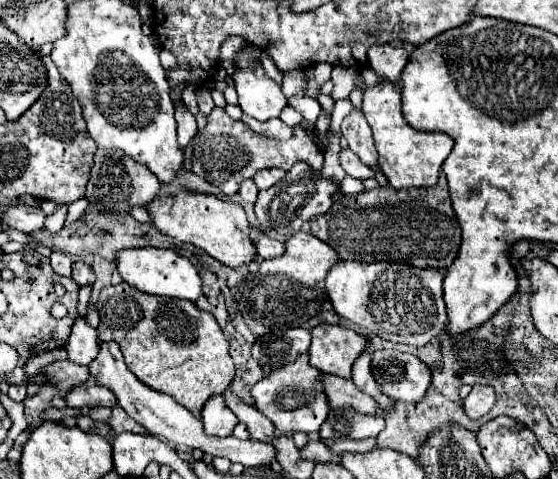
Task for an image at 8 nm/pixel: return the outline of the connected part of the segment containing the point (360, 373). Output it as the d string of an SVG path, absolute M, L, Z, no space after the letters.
M363 354L363 358L359 358L359 362L355 362L355 366L353 366L353 382L361 392L375 398L379 408L385 414L391 410L391 400L379 390L379 384L375 382L375 378L371 374L371 358L369 358L369 354Z

